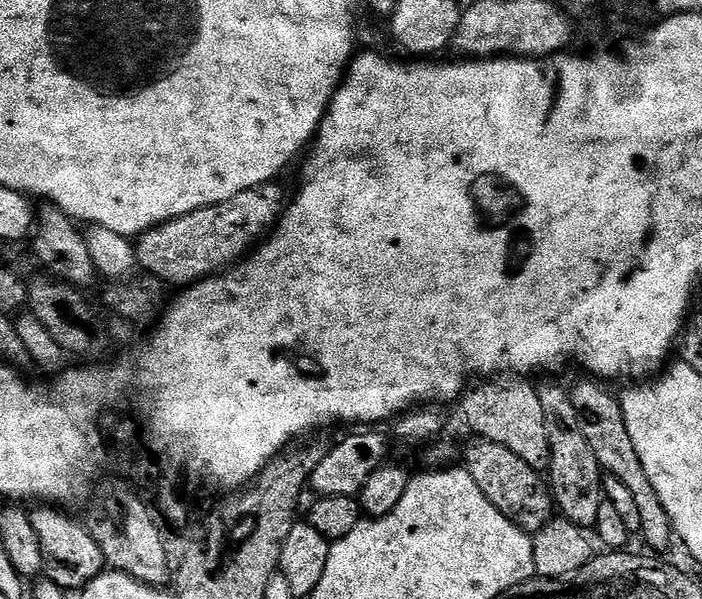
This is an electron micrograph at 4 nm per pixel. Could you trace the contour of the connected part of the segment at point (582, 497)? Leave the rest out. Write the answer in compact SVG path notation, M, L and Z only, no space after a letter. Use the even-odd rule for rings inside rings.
M540 384L536 392L545 410L546 428L549 431L548 480L555 505L569 523L585 530L595 529L598 513L604 503L604 471L586 442L586 434L582 434L582 422L578 422L578 410L574 410L569 389L560 384Z

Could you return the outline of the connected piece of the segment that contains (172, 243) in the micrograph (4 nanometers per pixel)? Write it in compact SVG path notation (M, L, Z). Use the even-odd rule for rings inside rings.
M276 182L260 184L226 202L194 210L140 233L135 245L139 267L168 286L187 286L225 271L249 255L257 241L279 221L286 199L278 185Z

